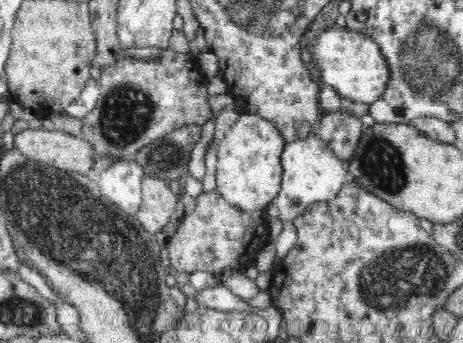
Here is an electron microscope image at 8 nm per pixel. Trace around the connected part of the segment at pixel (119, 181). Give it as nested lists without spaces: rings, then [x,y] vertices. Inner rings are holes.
[[[119,159],[95,178],[101,195],[127,216],[138,212],[144,177],[142,167],[134,160]]]

